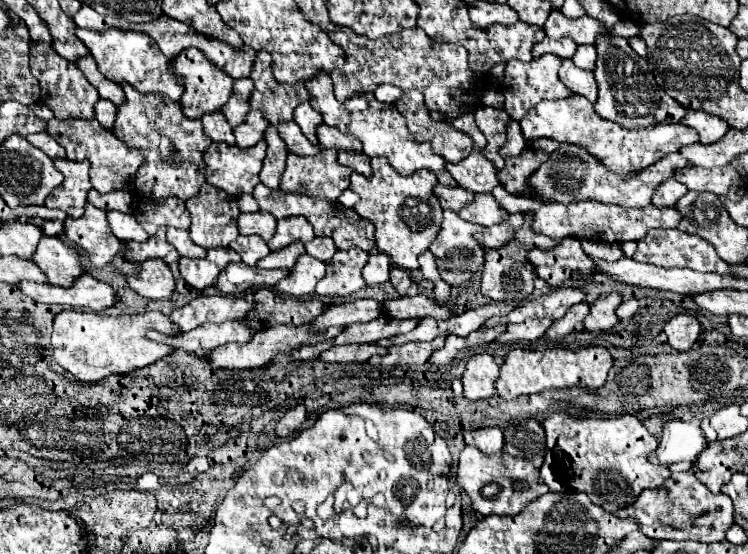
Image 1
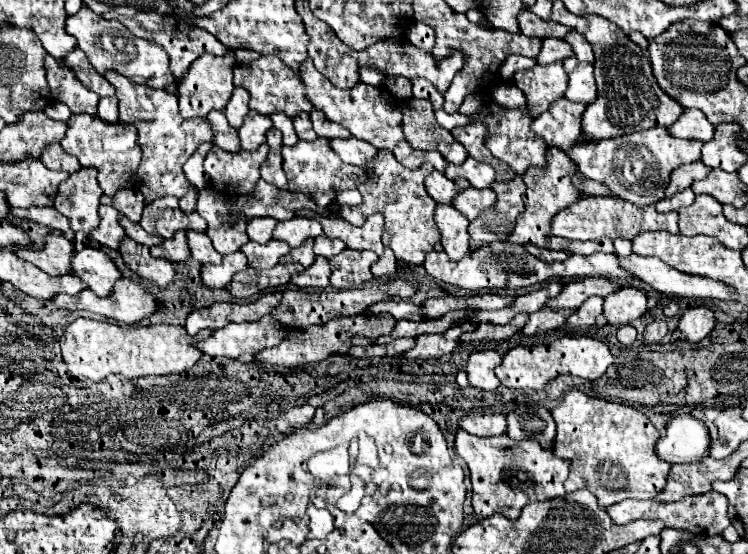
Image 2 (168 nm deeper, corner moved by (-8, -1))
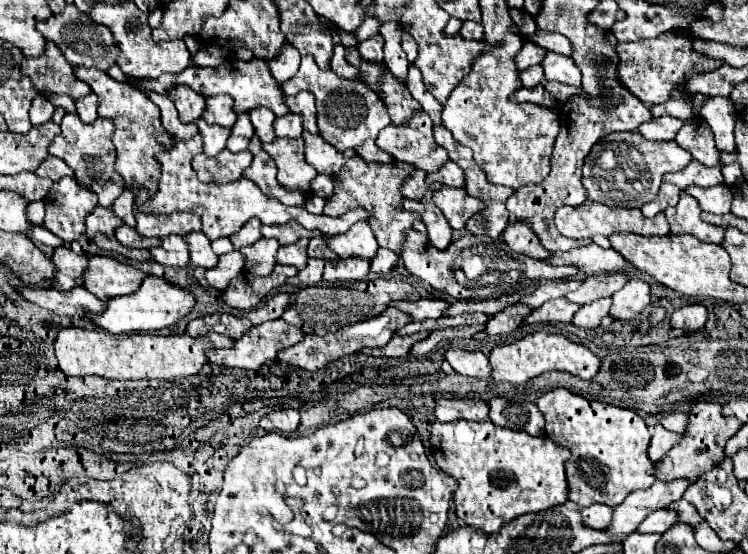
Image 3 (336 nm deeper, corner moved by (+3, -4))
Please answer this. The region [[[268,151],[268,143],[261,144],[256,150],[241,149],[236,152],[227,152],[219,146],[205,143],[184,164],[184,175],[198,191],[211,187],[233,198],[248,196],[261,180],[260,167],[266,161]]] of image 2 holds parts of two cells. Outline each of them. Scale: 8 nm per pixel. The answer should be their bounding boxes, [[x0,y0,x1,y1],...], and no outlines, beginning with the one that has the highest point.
[[183,143,212,191],[203,143,268,197]]

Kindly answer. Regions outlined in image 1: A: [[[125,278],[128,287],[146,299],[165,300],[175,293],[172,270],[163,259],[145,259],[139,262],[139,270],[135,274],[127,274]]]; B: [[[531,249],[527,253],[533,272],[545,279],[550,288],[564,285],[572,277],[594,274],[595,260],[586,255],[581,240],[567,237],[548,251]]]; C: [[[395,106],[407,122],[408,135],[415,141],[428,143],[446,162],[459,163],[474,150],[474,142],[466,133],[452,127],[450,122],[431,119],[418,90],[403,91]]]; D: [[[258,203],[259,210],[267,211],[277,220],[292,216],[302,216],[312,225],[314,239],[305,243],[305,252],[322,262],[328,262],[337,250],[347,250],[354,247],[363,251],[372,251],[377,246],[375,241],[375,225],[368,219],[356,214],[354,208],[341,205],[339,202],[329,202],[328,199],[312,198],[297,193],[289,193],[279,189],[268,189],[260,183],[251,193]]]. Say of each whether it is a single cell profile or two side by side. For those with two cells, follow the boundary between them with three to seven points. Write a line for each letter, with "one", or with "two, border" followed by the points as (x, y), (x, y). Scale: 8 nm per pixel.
A: one
B: one
C: one
D: two, border (315, 236), (329, 236), (337, 249)

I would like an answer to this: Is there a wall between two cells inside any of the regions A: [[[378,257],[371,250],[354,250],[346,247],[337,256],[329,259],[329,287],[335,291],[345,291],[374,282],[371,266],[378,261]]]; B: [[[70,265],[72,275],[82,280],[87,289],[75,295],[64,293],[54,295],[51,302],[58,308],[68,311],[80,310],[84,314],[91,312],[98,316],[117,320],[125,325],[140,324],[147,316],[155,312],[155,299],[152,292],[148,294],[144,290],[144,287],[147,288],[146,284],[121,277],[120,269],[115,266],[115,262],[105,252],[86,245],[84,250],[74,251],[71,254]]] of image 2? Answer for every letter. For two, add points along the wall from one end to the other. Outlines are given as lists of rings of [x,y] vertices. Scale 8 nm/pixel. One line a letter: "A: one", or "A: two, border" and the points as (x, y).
A: one
B: two, border (120, 276), (107, 295), (98, 296), (89, 288), (87, 289)

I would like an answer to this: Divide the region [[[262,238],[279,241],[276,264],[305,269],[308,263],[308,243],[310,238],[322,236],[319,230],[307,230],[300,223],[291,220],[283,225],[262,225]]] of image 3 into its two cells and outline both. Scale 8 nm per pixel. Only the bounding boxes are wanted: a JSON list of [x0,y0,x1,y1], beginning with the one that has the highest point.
[[262,220,322,246],[276,238,310,270]]

